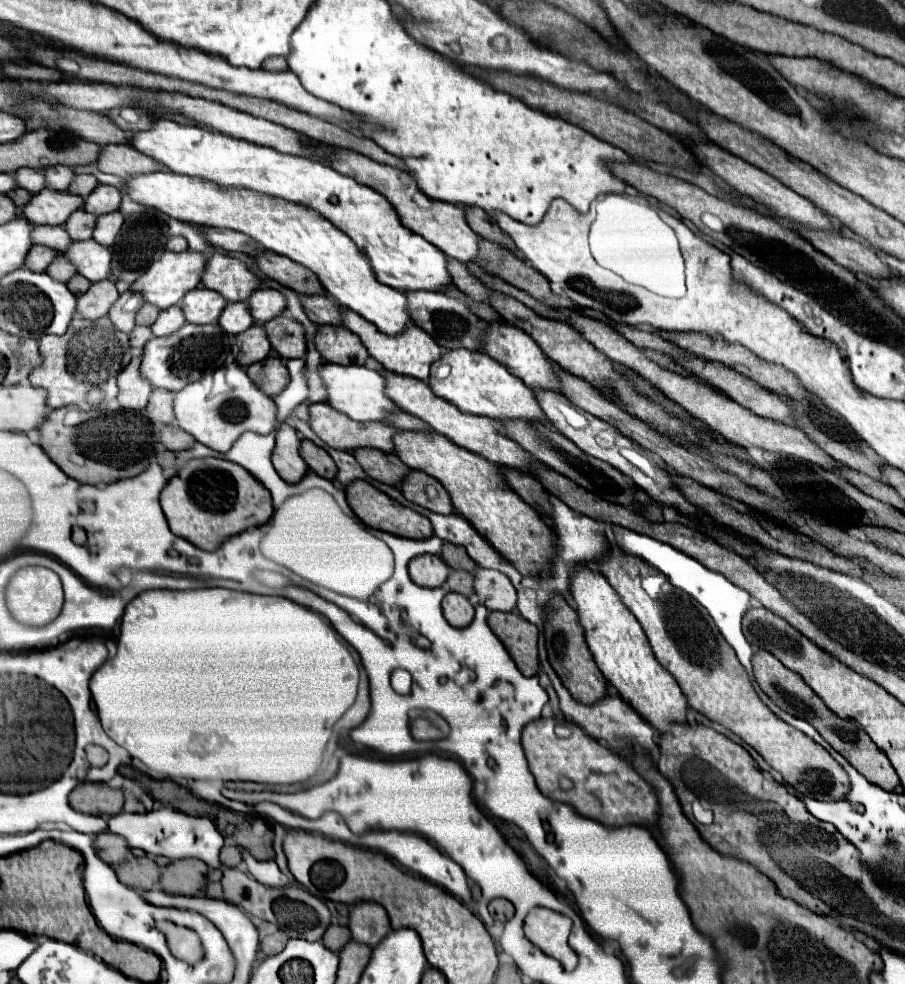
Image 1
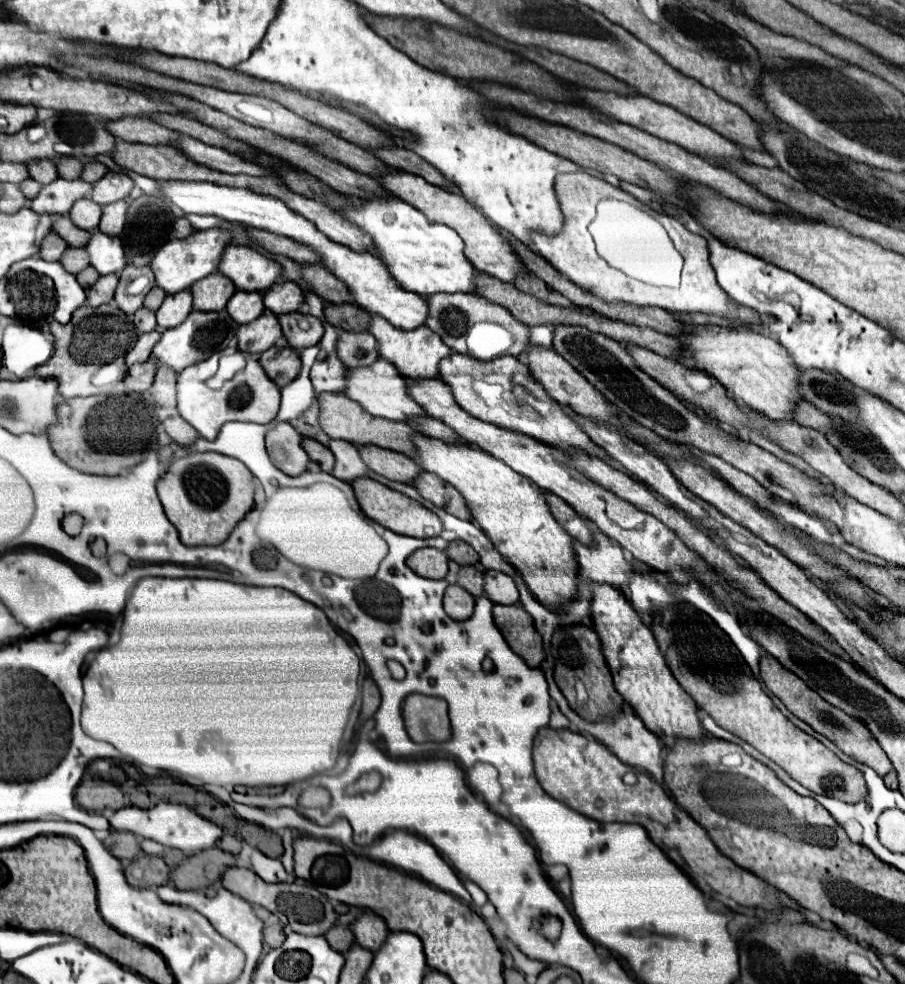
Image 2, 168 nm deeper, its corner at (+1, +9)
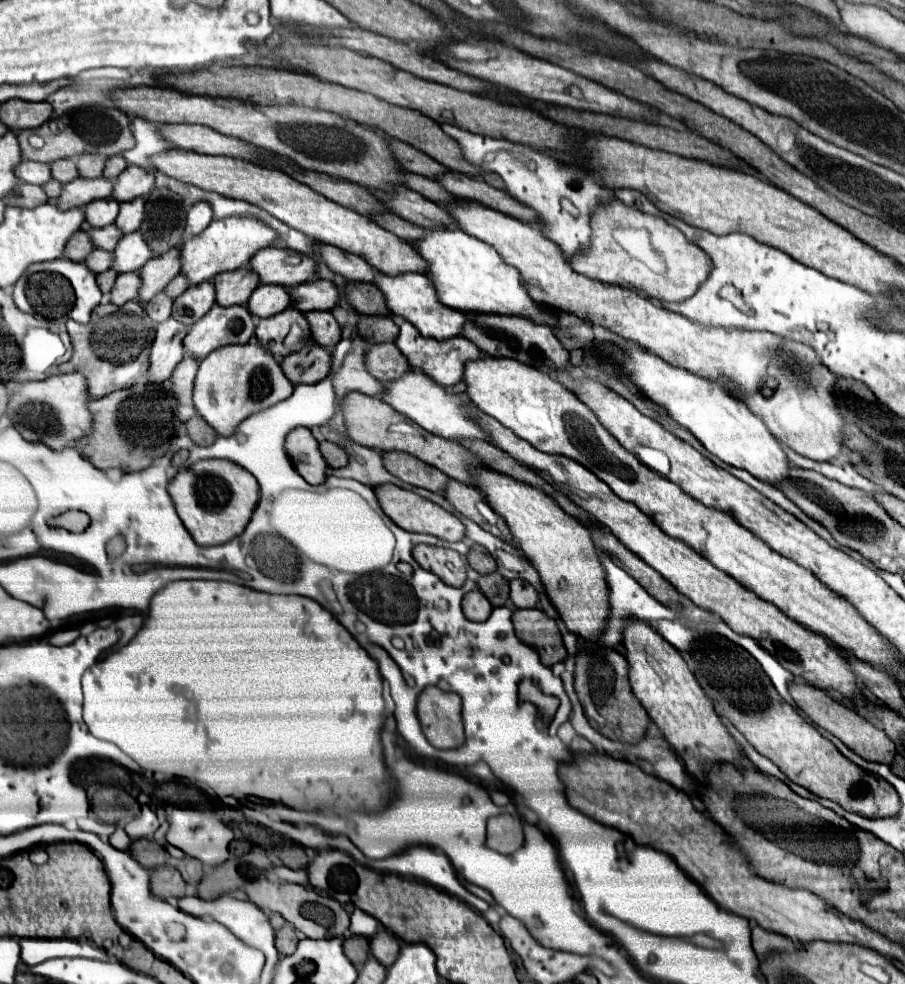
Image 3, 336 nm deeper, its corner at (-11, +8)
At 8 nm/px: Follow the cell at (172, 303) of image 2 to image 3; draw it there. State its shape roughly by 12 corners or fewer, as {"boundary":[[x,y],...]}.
{"boundary":[[212,282],[174,300],[172,318],[192,326],[216,302]]}

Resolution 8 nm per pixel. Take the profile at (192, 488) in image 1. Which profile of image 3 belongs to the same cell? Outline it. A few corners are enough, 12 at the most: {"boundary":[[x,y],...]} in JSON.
{"boundary":[[200,460],[168,484],[198,546],[240,536],[258,504],[256,478]]}

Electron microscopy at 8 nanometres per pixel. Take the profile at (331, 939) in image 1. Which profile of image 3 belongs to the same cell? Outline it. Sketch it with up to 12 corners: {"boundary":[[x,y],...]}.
{"boundary":[[348,936],[344,954],[354,966],[362,966],[370,954],[368,938]]}

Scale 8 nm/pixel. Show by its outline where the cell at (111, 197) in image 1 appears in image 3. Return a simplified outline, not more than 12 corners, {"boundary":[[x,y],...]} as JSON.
{"boundary":[[128,166],[114,180],[114,198],[128,202],[150,194],[154,174]]}

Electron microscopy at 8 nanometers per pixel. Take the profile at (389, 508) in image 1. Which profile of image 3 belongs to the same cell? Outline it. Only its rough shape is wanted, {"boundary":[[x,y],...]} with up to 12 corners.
{"boundary":[[374,488],[384,514],[408,532],[464,538],[460,518],[410,492]]}

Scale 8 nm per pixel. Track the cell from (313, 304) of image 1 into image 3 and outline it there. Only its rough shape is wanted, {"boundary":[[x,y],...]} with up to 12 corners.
{"boundary":[[360,316],[358,332],[372,344],[394,342],[390,316]]}

